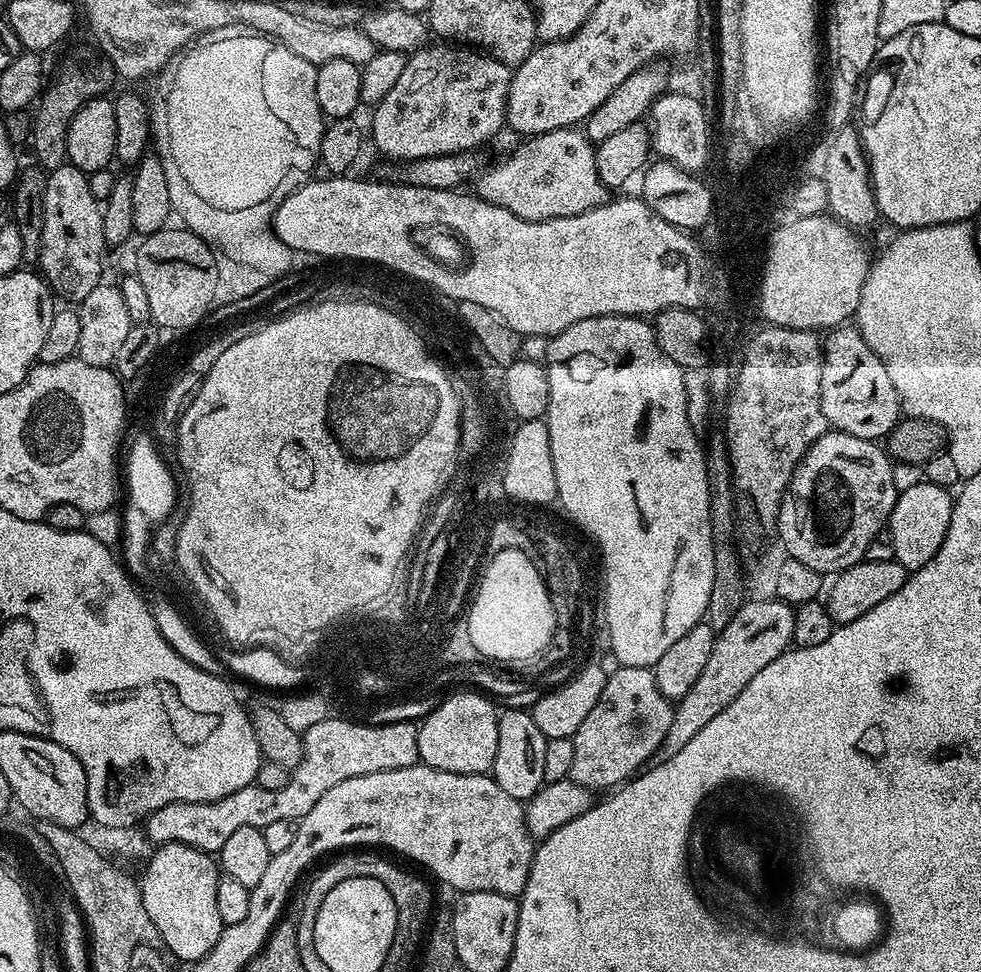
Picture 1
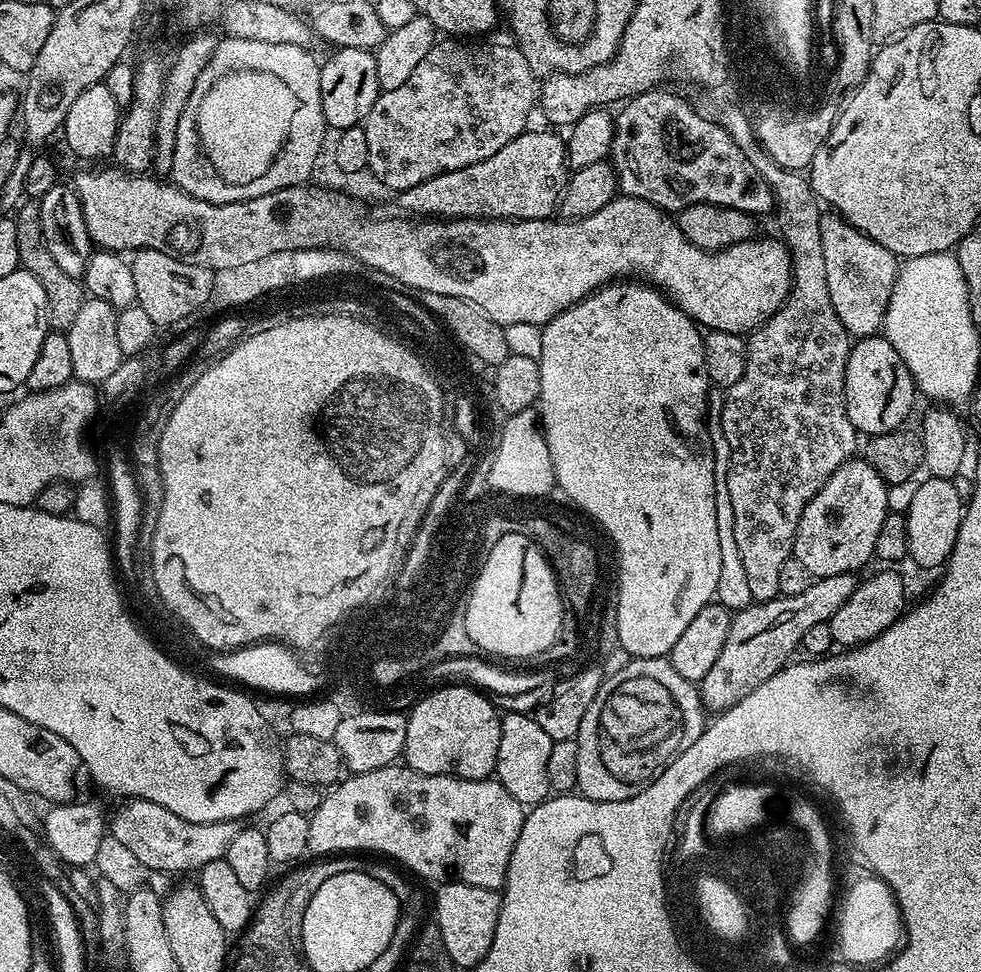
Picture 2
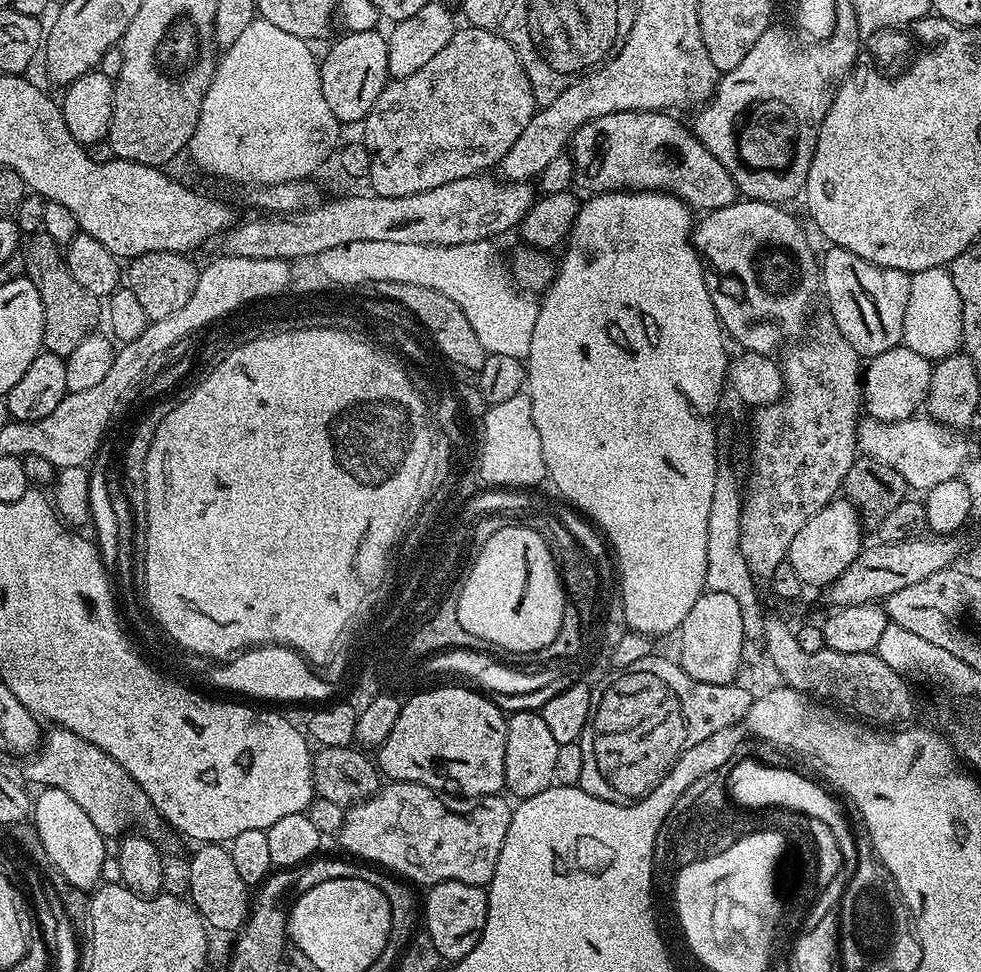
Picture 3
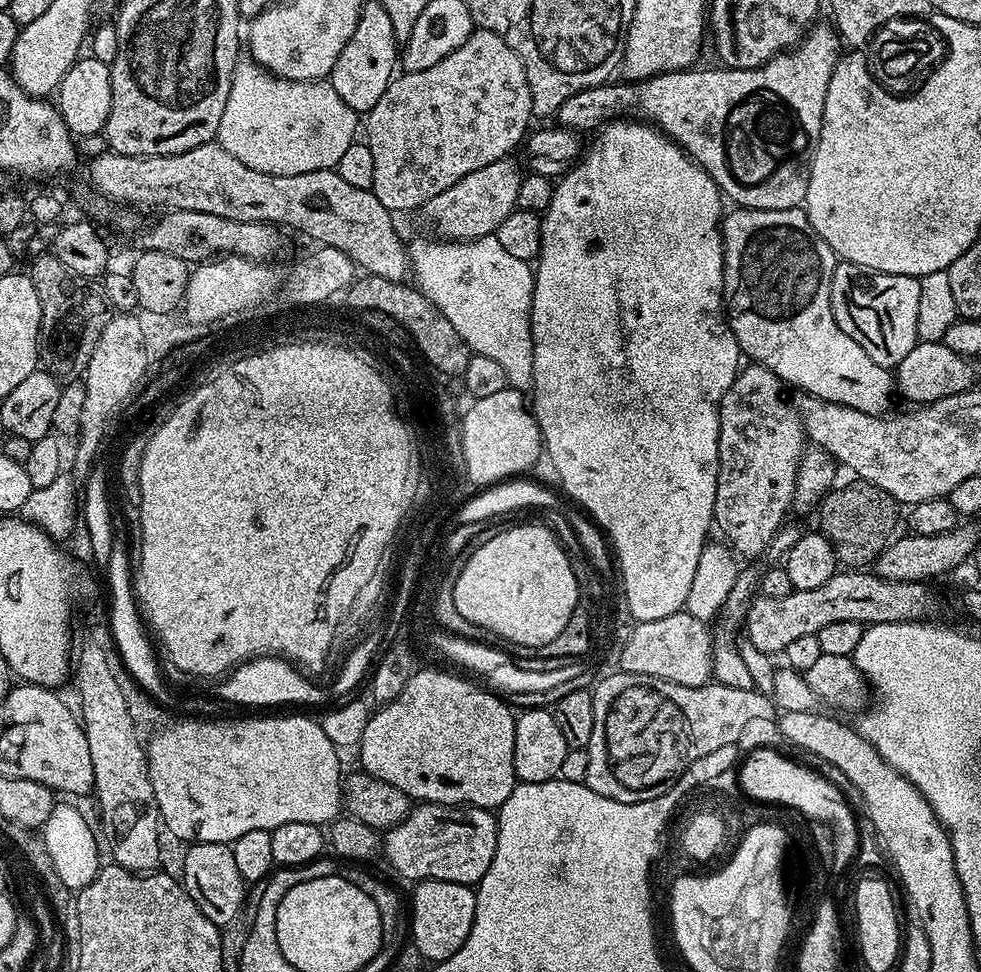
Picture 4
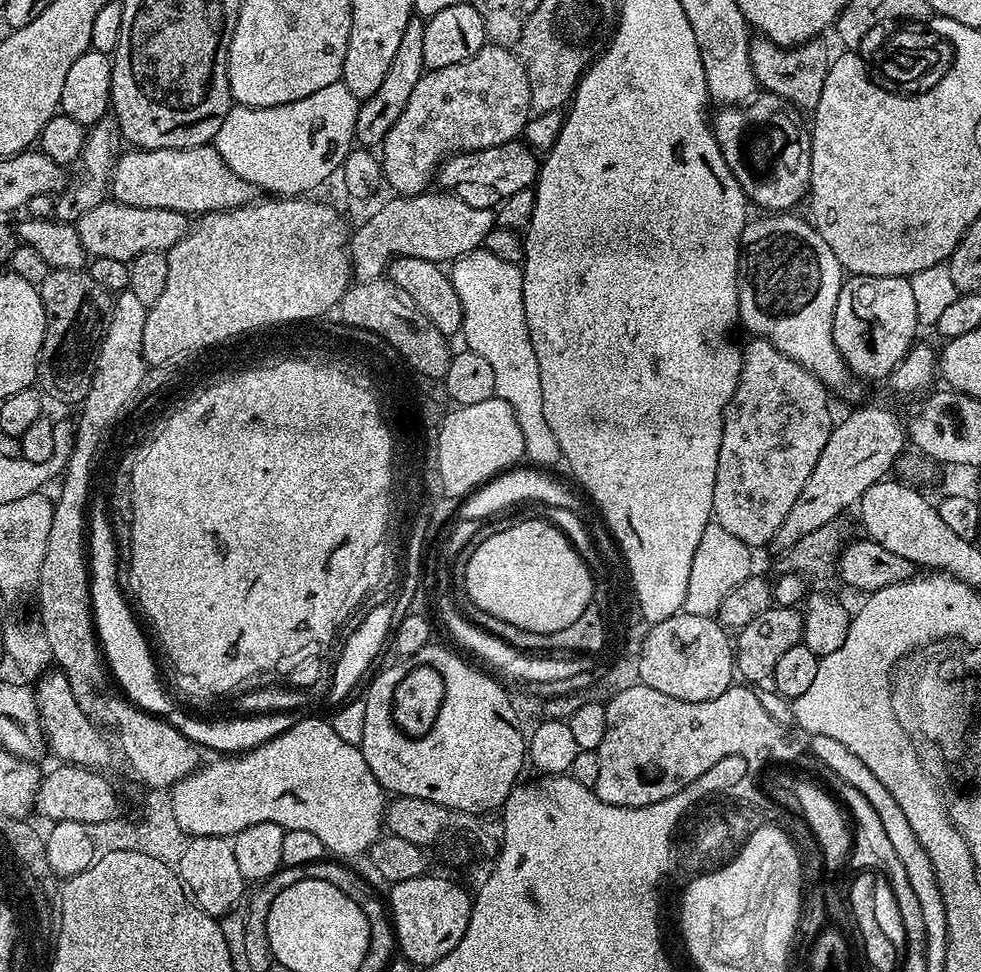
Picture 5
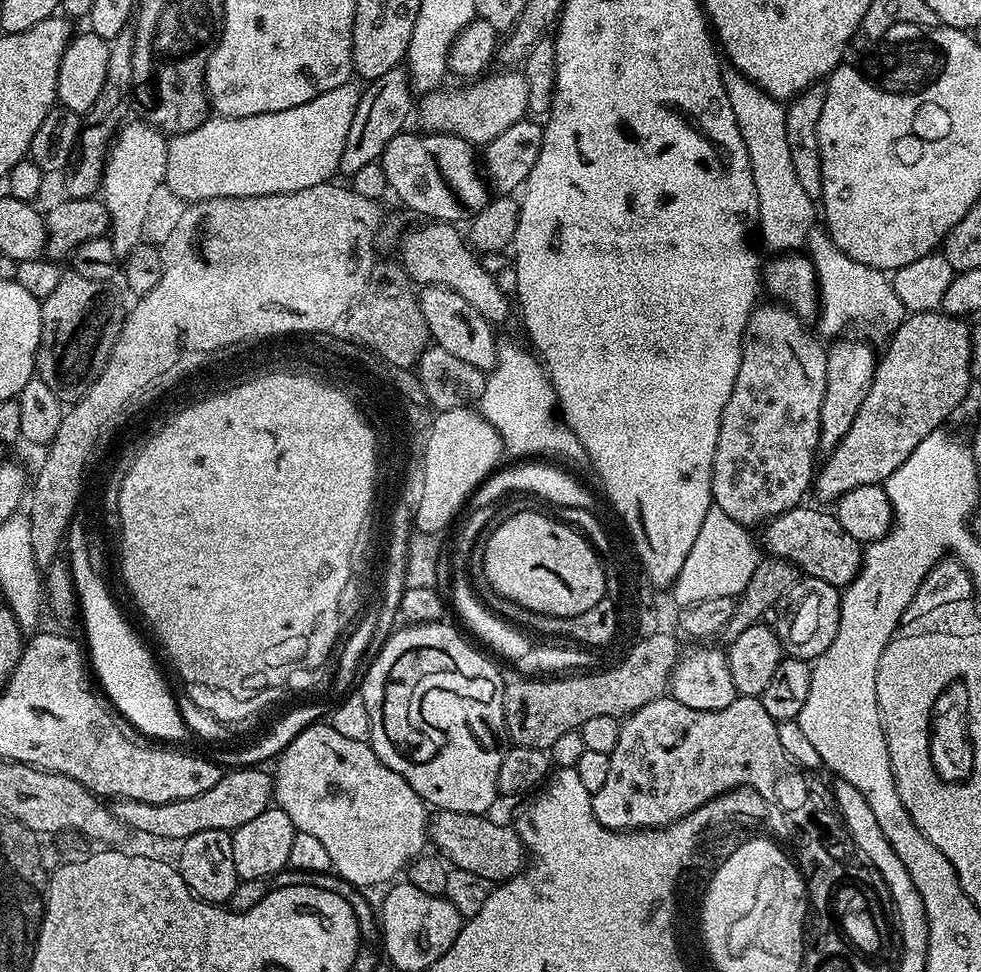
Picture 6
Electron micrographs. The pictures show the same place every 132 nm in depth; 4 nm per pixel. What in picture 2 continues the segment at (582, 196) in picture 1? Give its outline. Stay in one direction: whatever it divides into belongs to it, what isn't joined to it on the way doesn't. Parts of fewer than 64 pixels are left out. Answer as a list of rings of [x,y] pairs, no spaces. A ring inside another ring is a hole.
[[[525,130],[514,142],[506,142],[498,154],[490,154],[474,166],[434,174],[426,182],[407,188],[395,197],[401,213],[416,218],[446,220],[547,220],[557,211],[567,186],[570,169],[564,153],[565,141],[552,132]]]

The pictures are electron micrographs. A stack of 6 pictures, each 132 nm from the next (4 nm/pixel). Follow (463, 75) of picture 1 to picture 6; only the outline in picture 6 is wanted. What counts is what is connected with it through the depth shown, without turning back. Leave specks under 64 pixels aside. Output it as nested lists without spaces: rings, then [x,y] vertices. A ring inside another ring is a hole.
[[[500,70],[493,76],[481,75],[465,88],[441,86],[425,92],[418,100],[419,127],[425,133],[446,132],[449,136],[460,136],[474,146],[489,144],[502,130],[510,130],[514,122],[525,119],[528,110],[528,83],[520,70]]]

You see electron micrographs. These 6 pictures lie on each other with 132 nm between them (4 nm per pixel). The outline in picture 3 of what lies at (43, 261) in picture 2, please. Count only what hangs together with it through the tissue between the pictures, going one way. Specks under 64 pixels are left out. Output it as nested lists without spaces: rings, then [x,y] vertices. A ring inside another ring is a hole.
[[[39,231],[27,241],[23,249],[24,272],[23,275],[34,282],[34,290],[38,290],[38,298],[42,298],[42,314],[44,315],[44,343],[43,347],[47,351],[58,354],[62,357],[68,357],[78,342],[86,338],[90,333],[97,331],[98,325],[102,320],[102,300],[101,297],[90,294],[90,290],[80,285],[75,280],[74,274],[64,261],[64,253],[61,245],[52,241],[52,239]]]

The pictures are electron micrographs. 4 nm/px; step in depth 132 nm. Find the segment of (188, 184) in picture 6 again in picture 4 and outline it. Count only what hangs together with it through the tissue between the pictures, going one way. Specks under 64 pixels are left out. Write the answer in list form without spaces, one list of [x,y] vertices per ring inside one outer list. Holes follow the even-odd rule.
[[[244,58],[237,63],[232,75],[230,96],[226,98],[226,110],[222,110],[222,122],[216,131],[216,140],[227,152],[234,154],[234,158],[238,158],[238,162],[244,163],[245,166],[250,166],[250,170],[262,170],[262,174],[310,174],[310,170],[335,169],[338,158],[342,158],[342,154],[346,154],[346,149],[357,139],[358,124],[356,128],[356,120],[358,120],[357,112],[350,106],[346,106],[346,102],[342,102],[342,98],[338,98],[338,90],[334,90],[334,86],[327,79],[287,80],[266,71],[255,60]]]

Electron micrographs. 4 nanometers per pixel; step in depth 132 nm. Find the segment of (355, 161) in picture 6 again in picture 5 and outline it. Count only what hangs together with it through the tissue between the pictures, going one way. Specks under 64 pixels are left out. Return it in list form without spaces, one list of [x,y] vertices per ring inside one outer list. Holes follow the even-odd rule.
[[[423,19],[409,20],[406,31],[398,41],[398,51],[394,54],[394,62],[390,62],[390,70],[386,70],[386,78],[382,78],[382,86],[378,86],[378,90],[374,90],[374,94],[370,94],[361,103],[358,110],[355,139],[355,143],[359,147],[372,150],[383,145],[390,126],[394,126],[394,122],[398,120],[398,114],[402,114],[402,110],[406,110],[406,101],[410,99],[414,86],[418,86],[418,82],[424,77],[426,71],[422,58],[424,25]]]

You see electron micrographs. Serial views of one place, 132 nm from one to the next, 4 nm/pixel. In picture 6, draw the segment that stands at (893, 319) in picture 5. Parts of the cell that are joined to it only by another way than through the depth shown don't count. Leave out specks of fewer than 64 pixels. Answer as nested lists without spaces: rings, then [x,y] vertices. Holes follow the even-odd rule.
[[[848,338],[837,339],[833,344],[836,345],[827,349],[826,398],[822,402],[822,418],[820,419],[819,451],[824,454],[833,452],[846,436],[858,408],[870,390],[878,361],[877,353],[872,353],[864,344],[856,344],[852,348]]]

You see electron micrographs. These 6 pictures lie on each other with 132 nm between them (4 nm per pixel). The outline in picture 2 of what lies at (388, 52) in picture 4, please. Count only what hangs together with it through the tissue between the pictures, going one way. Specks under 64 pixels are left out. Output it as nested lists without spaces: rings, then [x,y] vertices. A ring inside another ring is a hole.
[[[337,48],[331,54],[328,61],[319,65],[324,123],[335,130],[363,125],[366,114],[370,114],[370,106],[374,106],[381,93],[375,55],[353,48]]]

